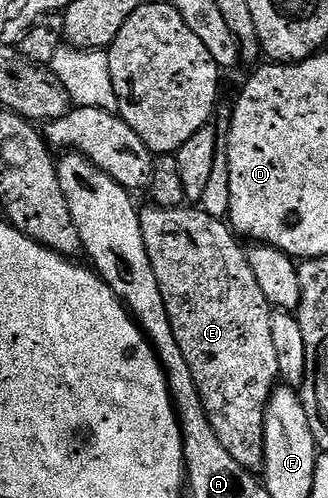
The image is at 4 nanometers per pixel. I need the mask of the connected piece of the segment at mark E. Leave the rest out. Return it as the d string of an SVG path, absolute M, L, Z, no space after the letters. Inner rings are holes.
M147 204L139 211L141 232L145 240L145 252L149 252L149 264L153 268L153 276L157 276L157 284L161 288L161 300L165 300L165 312L169 312L169 324L173 324L173 336L177 336L177 344L181 347L181 356L185 356L185 364L189 364L189 372L193 372L193 384L197 384L197 392L201 396L201 404L209 416L209 424L213 432L217 432L217 440L221 440L225 452L237 460L246 470L255 472L263 464L263 418L266 416L267 402L271 398L280 381L276 349L272 339L273 307L267 303L263 285L253 276L253 268L249 268L247 250L239 247L240 239L222 217L212 216L203 208L171 209Z

